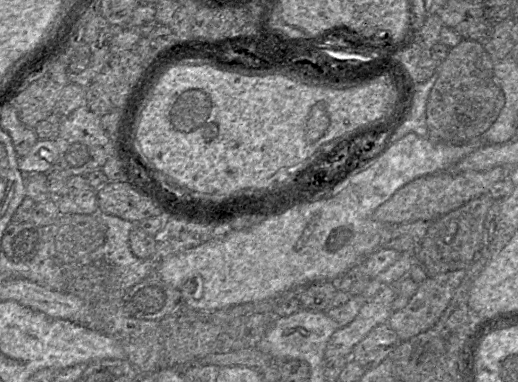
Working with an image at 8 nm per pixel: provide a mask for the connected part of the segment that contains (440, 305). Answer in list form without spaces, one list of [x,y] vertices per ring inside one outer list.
[[[458,269],[436,276],[428,276],[411,297],[407,305],[393,312],[387,324],[396,332],[399,340],[406,341],[431,328],[441,317],[452,299],[457,287],[460,285],[466,274],[466,269]]]

